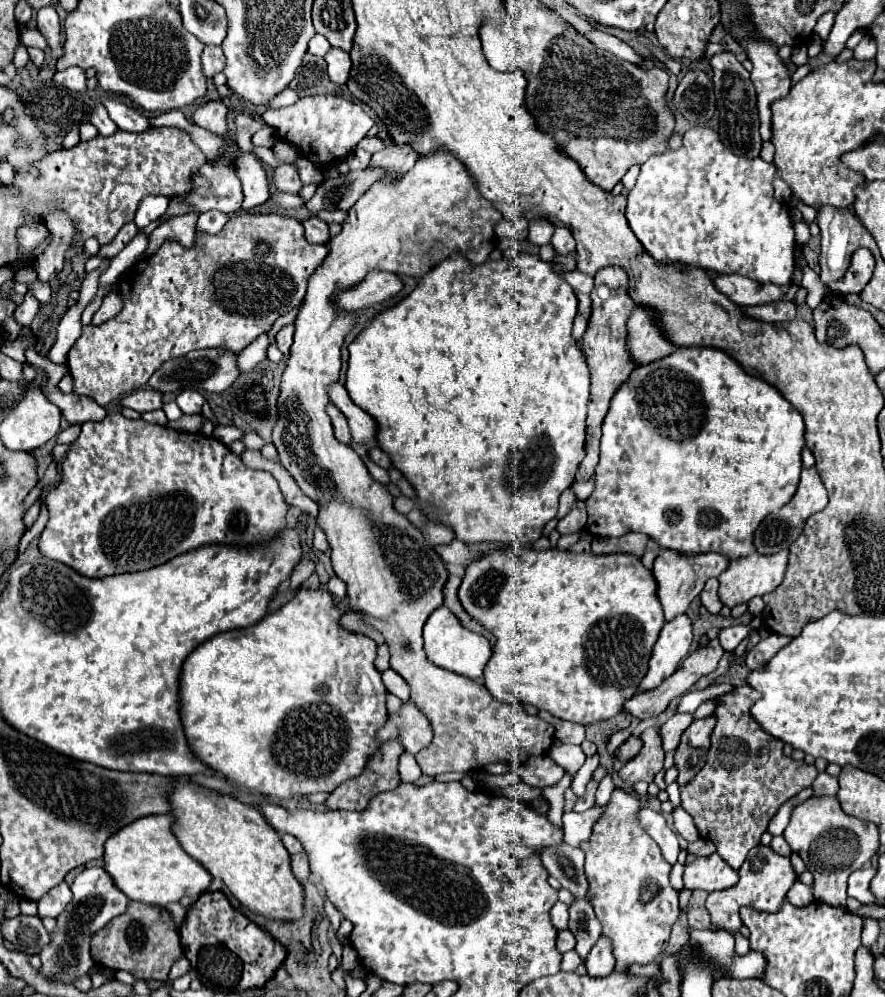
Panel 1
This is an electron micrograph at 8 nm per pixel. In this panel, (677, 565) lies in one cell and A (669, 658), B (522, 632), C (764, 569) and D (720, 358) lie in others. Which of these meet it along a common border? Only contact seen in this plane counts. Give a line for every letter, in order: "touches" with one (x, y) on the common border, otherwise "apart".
A: touches (675, 616)
B: touches (657, 596)
C: touches (724, 569)
D: touches (695, 554)

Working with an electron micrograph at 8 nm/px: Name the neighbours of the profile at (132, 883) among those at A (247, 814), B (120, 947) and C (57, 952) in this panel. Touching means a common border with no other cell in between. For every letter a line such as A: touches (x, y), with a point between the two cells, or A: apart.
A: touches (185, 850)
B: touches (147, 903)
C: touches (115, 883)

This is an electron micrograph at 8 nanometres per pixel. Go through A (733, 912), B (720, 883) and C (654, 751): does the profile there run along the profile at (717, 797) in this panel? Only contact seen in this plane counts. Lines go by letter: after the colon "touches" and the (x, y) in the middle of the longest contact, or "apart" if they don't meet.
A: touches (747, 856)
B: touches (725, 862)
C: apart

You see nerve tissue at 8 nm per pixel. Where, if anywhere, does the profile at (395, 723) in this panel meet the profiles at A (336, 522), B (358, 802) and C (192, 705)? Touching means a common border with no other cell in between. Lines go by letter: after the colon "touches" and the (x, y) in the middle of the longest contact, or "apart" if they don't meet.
A: touches (429, 723)
B: touches (394, 740)
C: touches (378, 729)

